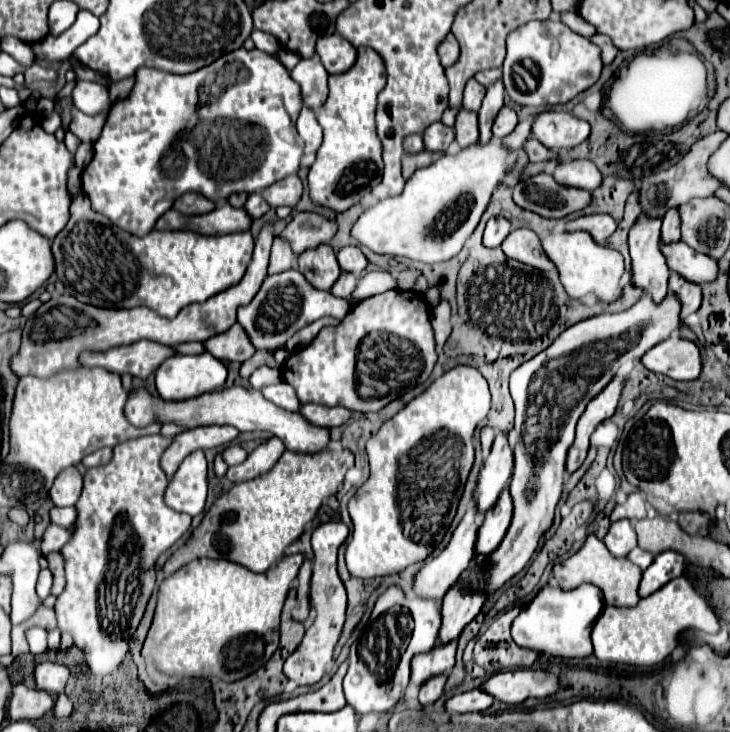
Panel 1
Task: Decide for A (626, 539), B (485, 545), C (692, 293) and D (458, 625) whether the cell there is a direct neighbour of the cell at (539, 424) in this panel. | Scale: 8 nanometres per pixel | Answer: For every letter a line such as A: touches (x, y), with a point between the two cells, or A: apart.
A: apart
B: touches (509, 522)
C: touches (680, 305)
D: touches (471, 592)

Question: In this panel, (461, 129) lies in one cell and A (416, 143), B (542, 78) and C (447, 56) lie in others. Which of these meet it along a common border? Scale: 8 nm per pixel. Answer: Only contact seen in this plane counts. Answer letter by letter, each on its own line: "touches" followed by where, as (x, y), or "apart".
A: apart
B: apart
C: apart

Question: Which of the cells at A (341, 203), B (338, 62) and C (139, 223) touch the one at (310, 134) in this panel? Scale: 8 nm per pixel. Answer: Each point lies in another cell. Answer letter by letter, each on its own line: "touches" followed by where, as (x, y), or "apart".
A: touches (322, 131)
B: apart
C: touches (297, 131)

